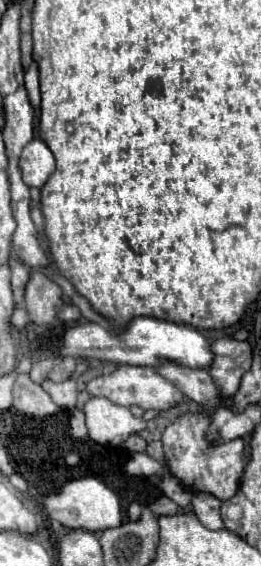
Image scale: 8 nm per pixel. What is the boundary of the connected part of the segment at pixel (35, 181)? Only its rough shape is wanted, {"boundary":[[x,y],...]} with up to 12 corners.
{"boundary":[[41,138],[21,154],[27,186],[41,188],[55,172],[55,158]]}

